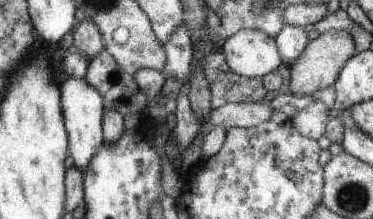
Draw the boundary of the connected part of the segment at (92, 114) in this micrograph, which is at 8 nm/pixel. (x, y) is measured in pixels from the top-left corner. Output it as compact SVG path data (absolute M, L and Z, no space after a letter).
M64 76L61 85L61 103L64 107L65 127L69 131L69 154L74 167L84 170L91 165L104 142L104 97L85 78Z

